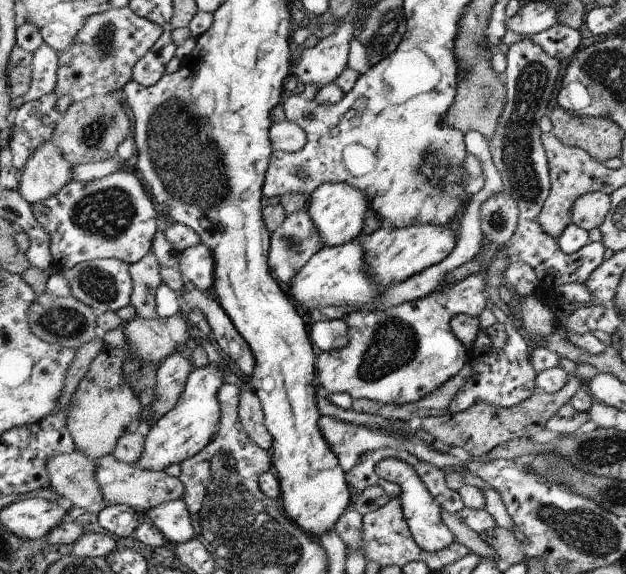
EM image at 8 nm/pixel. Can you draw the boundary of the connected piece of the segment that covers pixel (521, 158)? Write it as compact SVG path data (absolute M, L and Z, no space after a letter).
M523 37L509 46L506 53L503 83L506 102L493 135L488 139L493 163L501 176L504 191L517 202L520 214L518 226L510 240L502 247L507 259L529 264L541 281L551 289L564 283L584 283L604 263L606 247L603 242L589 242L575 253L566 254L554 237L546 234L539 223L545 200L551 195L551 169L544 148L539 119L547 113L549 101L559 79L559 60L545 53L529 37Z

